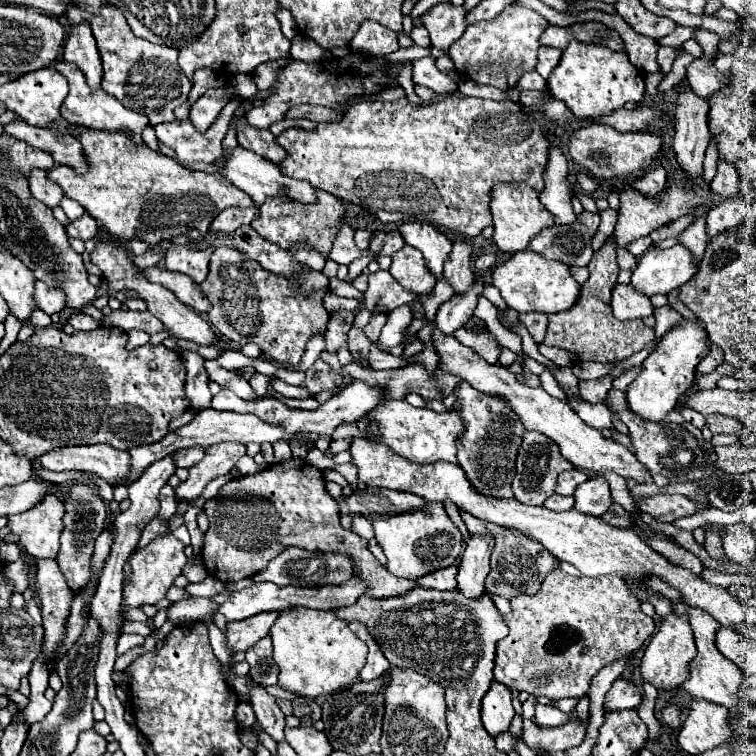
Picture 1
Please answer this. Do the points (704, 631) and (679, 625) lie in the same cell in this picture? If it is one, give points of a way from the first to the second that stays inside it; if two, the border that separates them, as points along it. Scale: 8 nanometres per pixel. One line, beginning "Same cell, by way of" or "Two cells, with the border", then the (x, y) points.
Two cells, with the border (673, 611), (680, 615), (686, 614), (686, 617), (689, 617), (697, 649), (695, 658), (688, 665), (688, 678), (681, 684), (681, 687)

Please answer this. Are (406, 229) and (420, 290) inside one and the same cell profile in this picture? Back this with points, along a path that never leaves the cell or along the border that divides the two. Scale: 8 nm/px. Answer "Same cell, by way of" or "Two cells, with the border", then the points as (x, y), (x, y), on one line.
Two cells, with the border (406, 245), (415, 247), (423, 253), (425, 266), (433, 274), (436, 281)

